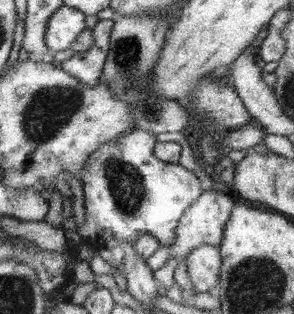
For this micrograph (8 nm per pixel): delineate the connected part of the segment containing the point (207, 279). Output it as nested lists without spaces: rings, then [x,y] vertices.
[[[201,245],[183,258],[197,293],[216,292],[220,281],[221,253],[218,246]]]

